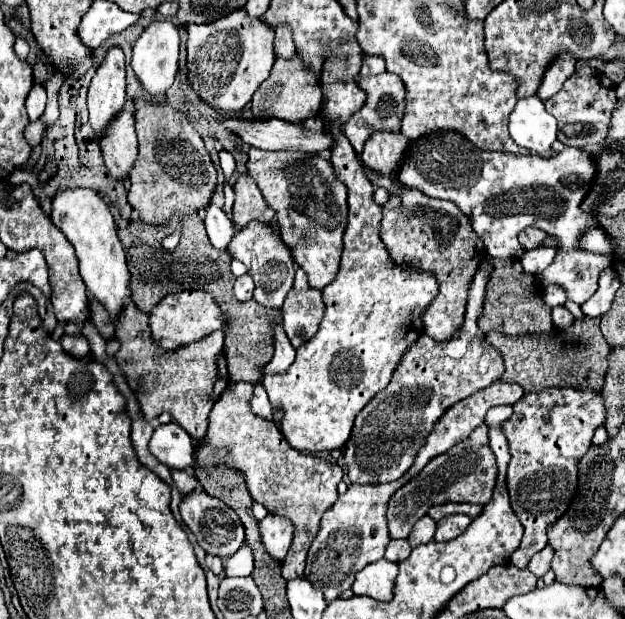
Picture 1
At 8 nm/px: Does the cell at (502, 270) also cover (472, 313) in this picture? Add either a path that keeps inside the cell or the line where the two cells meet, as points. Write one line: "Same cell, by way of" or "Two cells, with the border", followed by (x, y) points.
Two cells, with the border (485, 334), (479, 329), (478, 320), (479, 317), (482, 317), (487, 283), (489, 282), (489, 277), (493, 274), (492, 258)

